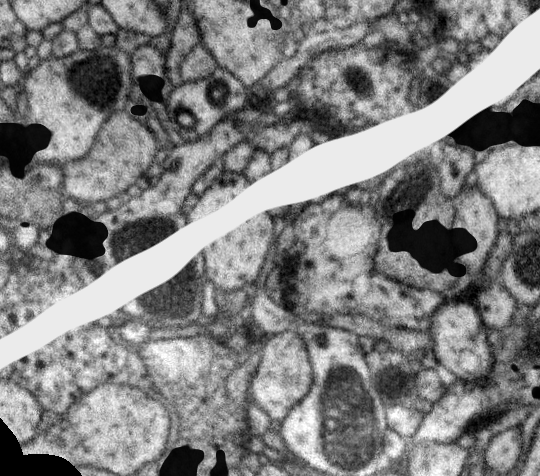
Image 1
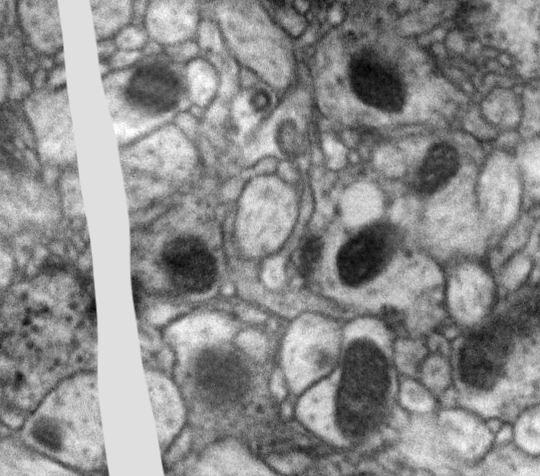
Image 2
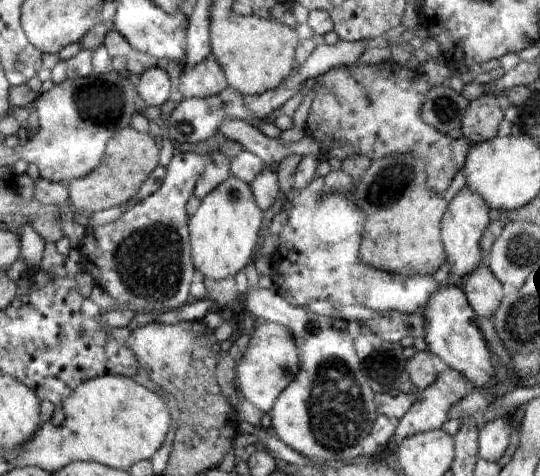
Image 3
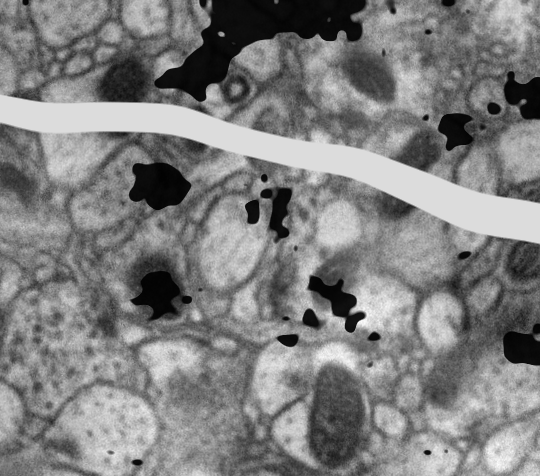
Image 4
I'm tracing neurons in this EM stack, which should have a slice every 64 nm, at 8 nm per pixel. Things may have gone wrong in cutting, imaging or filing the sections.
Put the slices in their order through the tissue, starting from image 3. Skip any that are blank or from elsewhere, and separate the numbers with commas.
3, 1, 4, 2

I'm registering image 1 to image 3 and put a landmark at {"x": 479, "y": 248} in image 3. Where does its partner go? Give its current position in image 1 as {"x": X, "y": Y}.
{"x": 489, "y": 265}

